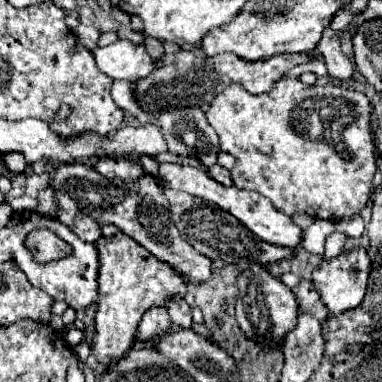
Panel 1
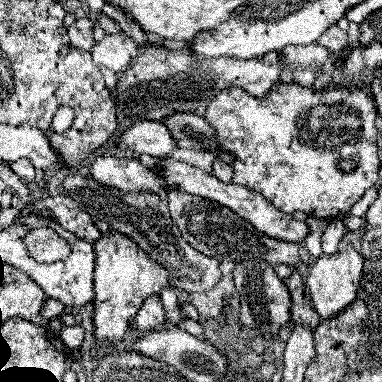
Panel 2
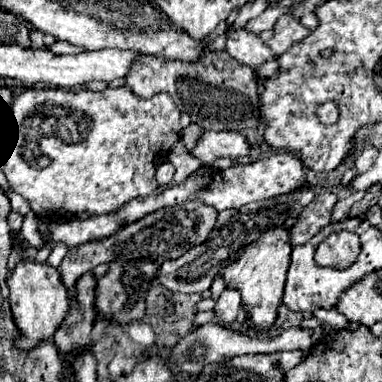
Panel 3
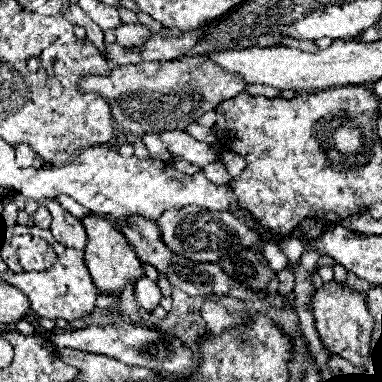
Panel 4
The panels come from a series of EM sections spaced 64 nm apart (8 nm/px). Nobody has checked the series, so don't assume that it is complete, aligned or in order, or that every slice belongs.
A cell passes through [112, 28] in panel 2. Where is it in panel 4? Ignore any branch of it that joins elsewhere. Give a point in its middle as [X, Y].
[108, 18]

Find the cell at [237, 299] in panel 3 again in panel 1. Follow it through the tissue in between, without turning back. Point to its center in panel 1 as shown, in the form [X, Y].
[156, 322]

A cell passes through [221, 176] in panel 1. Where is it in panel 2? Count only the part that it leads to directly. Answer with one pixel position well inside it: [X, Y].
[225, 173]

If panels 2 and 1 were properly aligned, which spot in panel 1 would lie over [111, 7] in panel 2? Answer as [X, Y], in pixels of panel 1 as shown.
[123, 12]

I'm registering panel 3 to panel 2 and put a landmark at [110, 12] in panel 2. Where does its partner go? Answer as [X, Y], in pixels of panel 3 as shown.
[253, 13]

